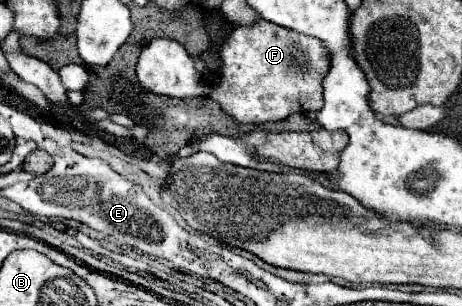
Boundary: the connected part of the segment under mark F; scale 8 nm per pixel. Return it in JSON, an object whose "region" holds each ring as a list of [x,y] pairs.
{"region":[[[264,19],[250,27],[236,27],[220,49],[222,59],[222,81],[212,89],[210,97],[230,113],[238,123],[268,123],[286,119],[292,113],[308,113],[322,109],[322,79],[328,73],[328,53],[316,37],[308,37],[296,31],[288,31],[276,23]]]}

